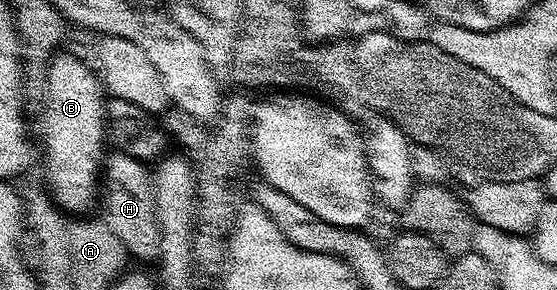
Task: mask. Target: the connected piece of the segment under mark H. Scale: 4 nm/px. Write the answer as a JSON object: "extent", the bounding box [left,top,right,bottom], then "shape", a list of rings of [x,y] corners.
{"extent":[102,152,161,262],"shape":[[[114,152],[105,159],[102,171],[102,221],[112,234],[120,239],[127,253],[146,262],[157,261],[160,255],[161,232],[157,222],[155,190],[149,167],[121,152]]]}

